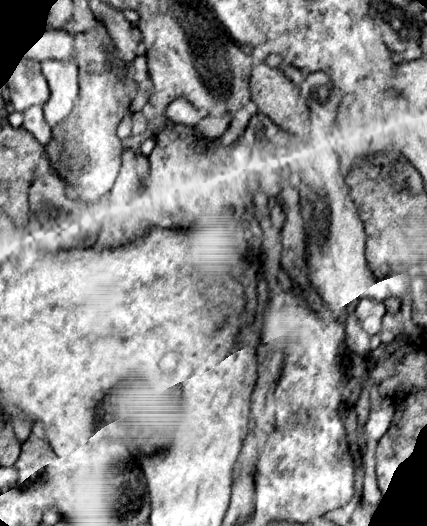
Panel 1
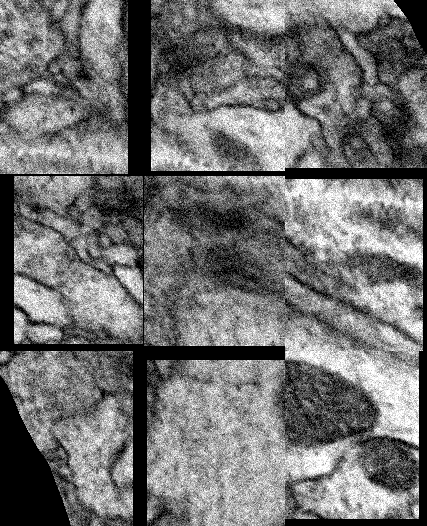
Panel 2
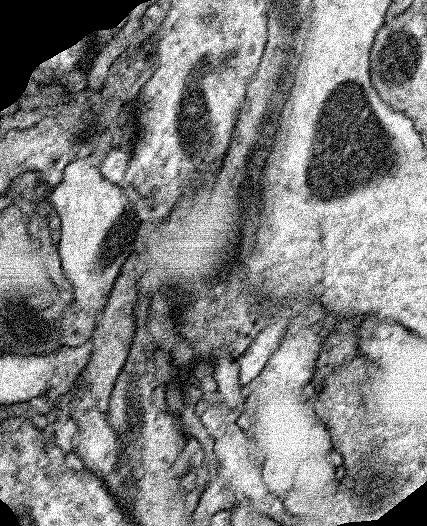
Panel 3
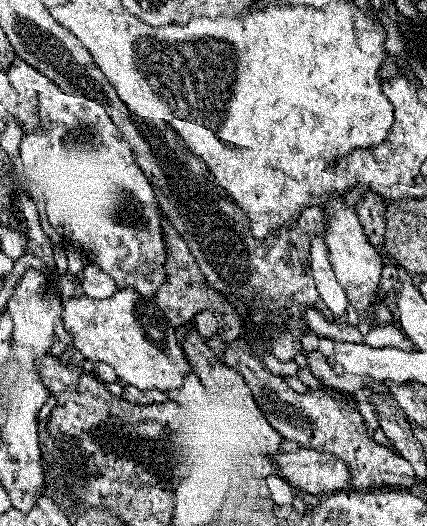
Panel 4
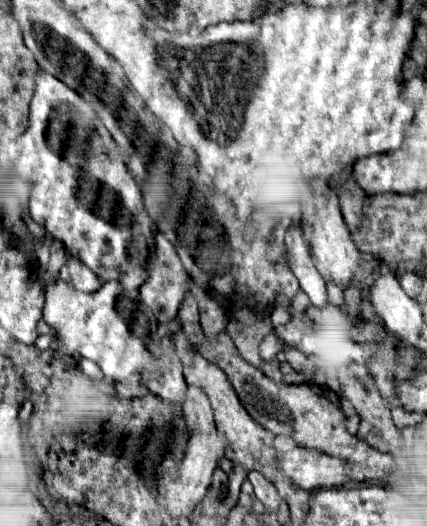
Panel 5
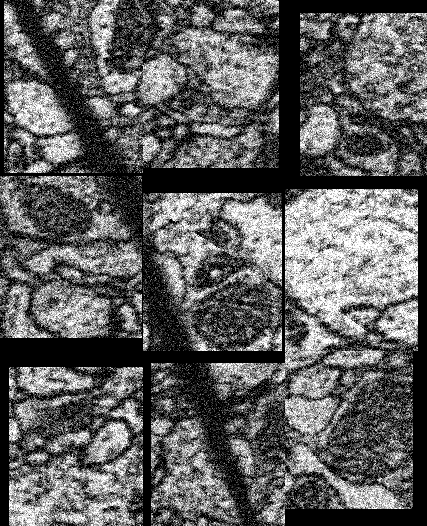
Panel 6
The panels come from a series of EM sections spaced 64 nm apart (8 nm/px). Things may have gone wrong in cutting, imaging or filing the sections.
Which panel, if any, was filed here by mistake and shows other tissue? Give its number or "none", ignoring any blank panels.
6

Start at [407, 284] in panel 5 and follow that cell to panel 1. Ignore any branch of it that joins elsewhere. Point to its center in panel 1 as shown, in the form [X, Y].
[33, 121]

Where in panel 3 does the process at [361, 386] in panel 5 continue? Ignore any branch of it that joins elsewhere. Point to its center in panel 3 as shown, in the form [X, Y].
[177, 519]

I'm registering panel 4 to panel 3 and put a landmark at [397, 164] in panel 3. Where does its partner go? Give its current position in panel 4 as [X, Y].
[231, 52]

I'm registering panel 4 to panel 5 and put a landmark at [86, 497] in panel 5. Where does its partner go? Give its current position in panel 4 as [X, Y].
[103, 502]

